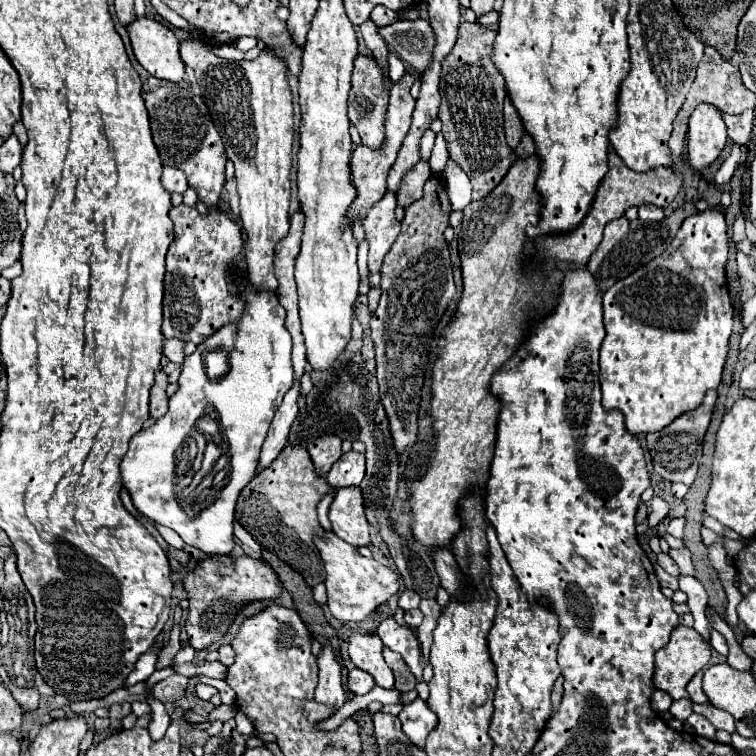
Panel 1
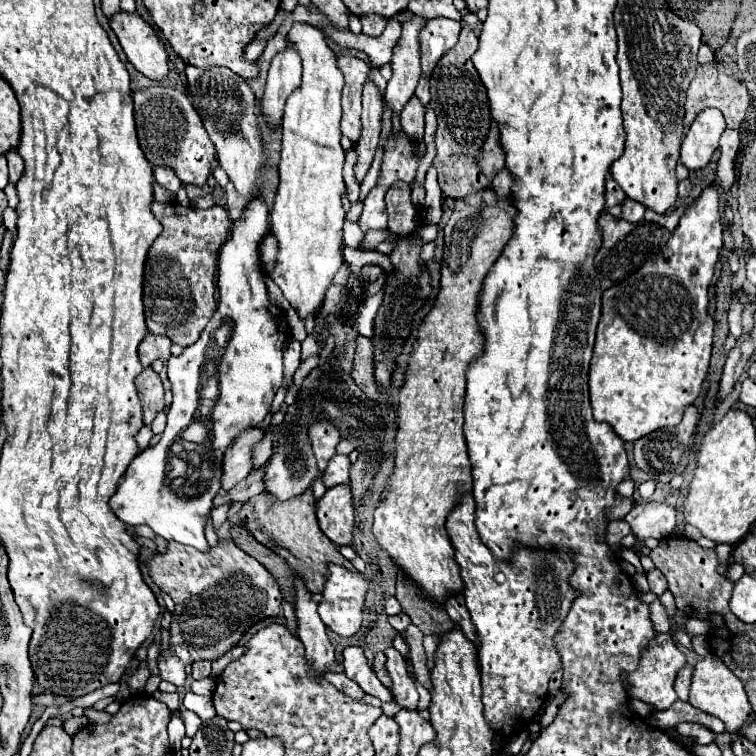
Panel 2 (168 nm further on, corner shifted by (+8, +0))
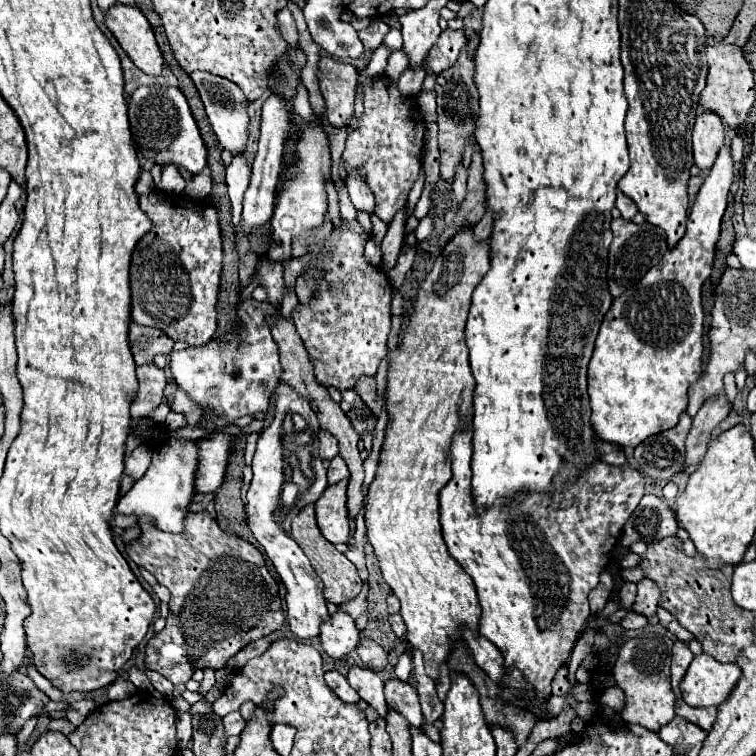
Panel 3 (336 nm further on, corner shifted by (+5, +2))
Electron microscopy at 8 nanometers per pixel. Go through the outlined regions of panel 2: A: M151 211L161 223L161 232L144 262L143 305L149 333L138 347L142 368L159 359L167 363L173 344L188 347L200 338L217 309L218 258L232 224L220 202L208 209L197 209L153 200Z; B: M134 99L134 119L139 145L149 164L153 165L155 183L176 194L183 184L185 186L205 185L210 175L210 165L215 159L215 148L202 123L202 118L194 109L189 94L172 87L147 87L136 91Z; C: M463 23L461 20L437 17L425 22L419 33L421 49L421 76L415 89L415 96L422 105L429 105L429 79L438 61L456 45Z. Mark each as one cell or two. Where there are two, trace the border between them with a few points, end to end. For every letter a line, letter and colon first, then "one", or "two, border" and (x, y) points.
A: two, border (149, 332), (164, 334), (173, 343)
B: two, border (153, 166), (163, 165), (171, 168), (182, 184)
C: one

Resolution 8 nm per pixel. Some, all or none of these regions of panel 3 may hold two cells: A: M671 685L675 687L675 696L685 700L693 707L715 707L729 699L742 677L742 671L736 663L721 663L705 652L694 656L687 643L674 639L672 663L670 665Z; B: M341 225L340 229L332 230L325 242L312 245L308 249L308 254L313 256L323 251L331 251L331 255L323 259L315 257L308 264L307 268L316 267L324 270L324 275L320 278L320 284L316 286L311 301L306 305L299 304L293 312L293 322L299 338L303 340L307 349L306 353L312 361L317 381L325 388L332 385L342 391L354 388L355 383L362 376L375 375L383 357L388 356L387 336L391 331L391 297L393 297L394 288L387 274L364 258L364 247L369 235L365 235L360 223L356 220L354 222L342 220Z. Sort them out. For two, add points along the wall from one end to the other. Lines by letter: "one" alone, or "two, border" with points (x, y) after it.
A: two, border (694, 656), (680, 681), (679, 686), (682, 691)
B: one

